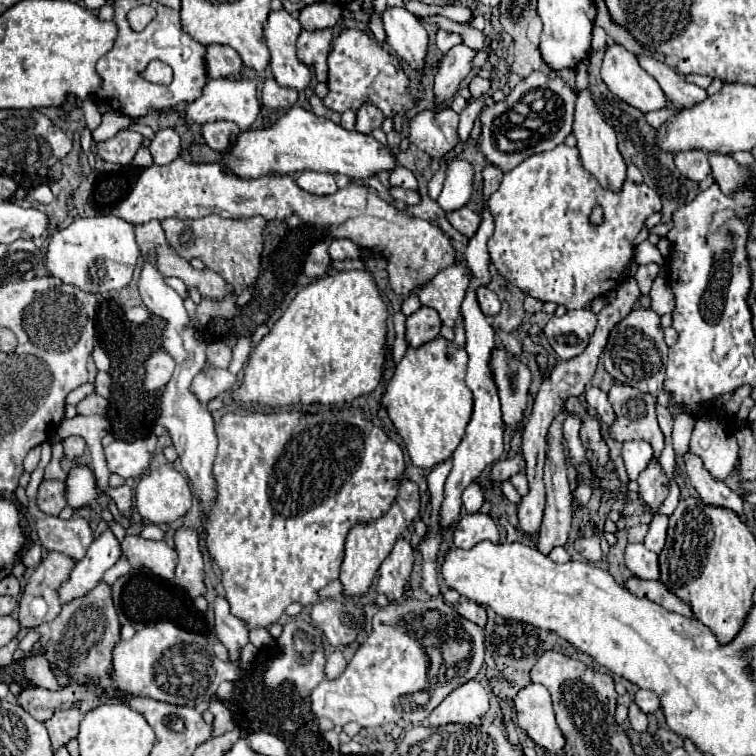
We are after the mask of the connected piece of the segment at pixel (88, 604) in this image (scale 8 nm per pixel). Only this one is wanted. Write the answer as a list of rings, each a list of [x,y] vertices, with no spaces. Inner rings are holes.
[[[100,581],[86,597],[74,599],[66,605],[62,605],[60,615],[54,621],[42,623],[40,627],[36,627],[36,631],[42,635],[40,637],[40,645],[46,651],[46,657],[52,665],[56,665],[60,671],[70,673],[72,681],[84,681],[88,679],[98,679],[98,677],[106,677],[112,671],[112,649],[120,639],[120,623],[118,623],[118,615],[116,609],[112,605],[112,591],[108,587],[106,581]]]

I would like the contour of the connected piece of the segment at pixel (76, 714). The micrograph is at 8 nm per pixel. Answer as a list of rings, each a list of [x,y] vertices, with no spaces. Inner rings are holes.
[[[70,707],[70,709],[54,713],[54,717],[44,723],[46,729],[48,729],[48,735],[50,735],[54,753],[60,747],[68,745],[72,739],[76,739],[76,735],[78,735],[78,721],[82,717],[84,715],[82,715],[82,711],[78,707]]]

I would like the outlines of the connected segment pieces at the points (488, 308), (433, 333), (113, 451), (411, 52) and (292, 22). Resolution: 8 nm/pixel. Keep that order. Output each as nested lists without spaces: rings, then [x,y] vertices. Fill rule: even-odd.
[[[480,287],[478,289],[478,303],[480,303],[480,309],[484,315],[488,317],[494,317],[500,313],[500,299],[494,291],[490,291],[488,287]]]
[[[420,307],[406,319],[406,345],[408,347],[418,347],[434,337],[438,337],[442,327],[442,321],[438,313],[430,307]]]
[[[156,435],[142,437],[134,443],[126,441],[112,441],[104,447],[106,465],[110,473],[116,473],[124,479],[128,477],[140,477],[144,469],[148,469],[152,451],[156,447]]]
[[[390,7],[382,13],[386,43],[410,67],[422,71],[428,45],[428,33],[422,23],[404,7]]]
[[[272,11],[264,25],[264,37],[270,49],[270,67],[282,87],[302,91],[310,83],[310,69],[296,57],[296,39],[302,27],[288,11]]]

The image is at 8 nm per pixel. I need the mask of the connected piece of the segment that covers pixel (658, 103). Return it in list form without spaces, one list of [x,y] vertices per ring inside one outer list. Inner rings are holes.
[[[612,43],[612,45],[606,47],[600,75],[602,75],[602,81],[608,85],[608,89],[610,89],[618,99],[622,99],[622,101],[626,101],[628,105],[640,109],[642,113],[650,113],[650,111],[662,109],[662,107],[666,105],[666,95],[662,93],[658,81],[640,67],[640,63],[638,63],[638,59],[636,59],[634,53],[630,53],[628,49],[624,49],[624,47],[618,45],[618,43]]]

